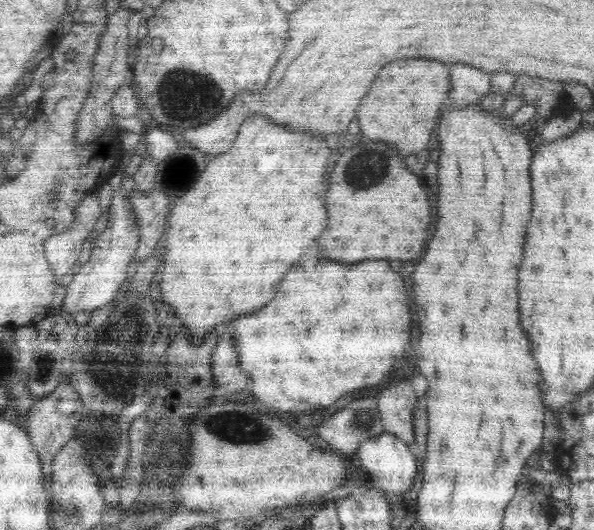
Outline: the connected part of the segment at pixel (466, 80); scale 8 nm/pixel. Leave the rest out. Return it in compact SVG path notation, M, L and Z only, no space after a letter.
M445 64L445 68L451 74L453 88L449 92L449 98L453 100L455 108L487 98L491 86L489 73L465 64Z

